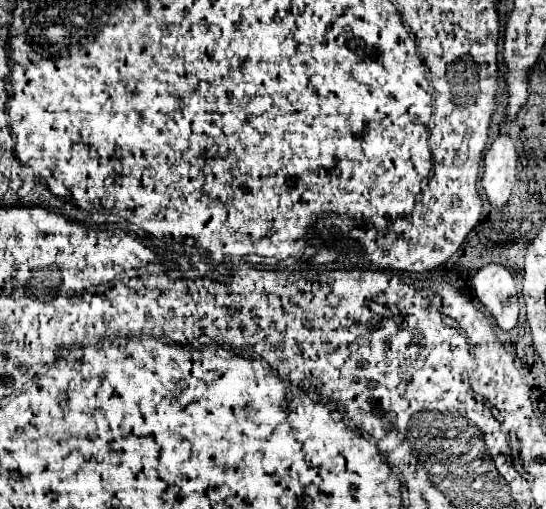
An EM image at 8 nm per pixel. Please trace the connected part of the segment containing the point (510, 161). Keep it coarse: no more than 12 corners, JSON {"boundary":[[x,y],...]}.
{"boundary":[[501,135],[483,157],[481,189],[501,211],[517,181],[517,153]]}

